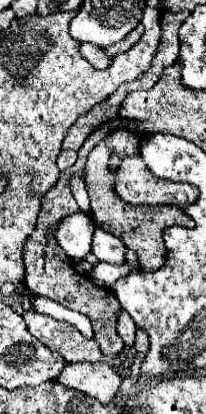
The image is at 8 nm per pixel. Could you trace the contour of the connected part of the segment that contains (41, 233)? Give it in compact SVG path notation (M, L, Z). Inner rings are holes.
M114 118L106 124L102 124L98 130L94 130L86 142L82 144L82 148L78 150L78 160L74 166L70 166L68 170L60 172L60 178L58 182L46 192L44 198L48 198L48 206L42 206L40 210L40 218L38 218L38 224L36 224L36 230L30 234L28 242L24 244L24 266L26 266L26 278L24 278L24 284L26 288L30 288L34 294L38 296L44 296L44 298L50 298L58 304L62 304L64 308L70 308L70 310L78 310L80 314L86 314L92 322L92 328L96 332L96 342L100 344L102 348L102 354L104 356L116 356L118 352L122 352L124 348L124 342L122 338L118 336L116 332L116 324L118 324L118 316L122 312L122 306L118 302L118 298L112 294L110 288L104 288L104 286L96 286L92 284L92 278L90 274L80 274L74 270L74 262L72 258L68 258L68 254L64 254L64 250L58 246L56 238L54 238L54 232L56 232L56 226L70 214L78 212L78 206L76 206L76 200L72 196L72 190L70 190L70 180L72 176L80 176L84 178L84 166L86 166L86 158L90 154L90 150L112 130L112 128L126 128L130 122L126 122L124 118Z

